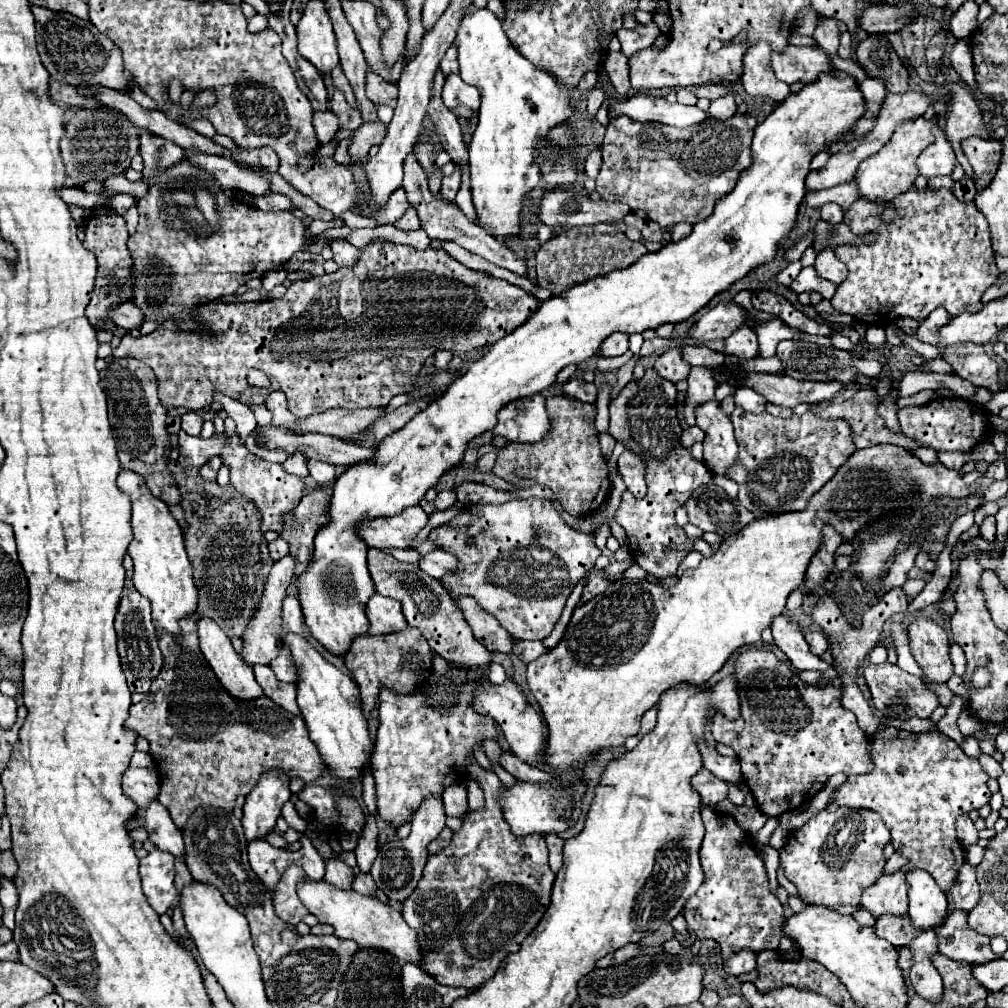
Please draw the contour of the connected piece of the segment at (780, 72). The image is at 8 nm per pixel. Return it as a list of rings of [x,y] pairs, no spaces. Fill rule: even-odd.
[[[786,46],[782,52],[772,52],[770,66],[778,80],[786,84],[814,82],[818,74],[834,70],[828,62],[828,54],[820,48]]]

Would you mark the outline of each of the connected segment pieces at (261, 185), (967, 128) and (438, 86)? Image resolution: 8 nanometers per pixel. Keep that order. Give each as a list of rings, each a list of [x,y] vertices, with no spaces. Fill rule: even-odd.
[[[196,154],[190,158],[190,162],[200,166],[202,170],[208,170],[208,174],[218,178],[224,188],[230,188],[230,190],[236,188],[236,190],[242,190],[252,196],[266,196],[272,192],[268,178],[264,178],[262,174],[258,174],[254,170],[236,166],[236,162],[232,158],[212,156],[212,154]]]
[[[954,82],[954,84],[950,84],[950,90],[952,90],[952,102],[950,102],[950,112],[946,116],[944,132],[946,132],[948,140],[952,142],[956,159],[963,167],[965,174],[974,179],[973,169],[960,147],[960,140],[964,140],[968,136],[1002,139],[1007,133],[1007,127],[1000,126],[986,134],[982,112],[978,110],[978,104],[974,102],[974,98],[968,94],[966,86],[960,82]]]
[[[438,68],[436,76],[434,76],[434,84],[432,84],[432,94],[430,94],[430,104],[428,104],[428,116],[432,118],[434,126],[436,126],[436,134],[440,138],[440,144],[444,146],[444,150],[452,156],[454,162],[468,162],[468,150],[466,144],[462,140],[462,130],[460,124],[456,120],[456,116],[444,106],[440,92],[444,86],[444,74]]]

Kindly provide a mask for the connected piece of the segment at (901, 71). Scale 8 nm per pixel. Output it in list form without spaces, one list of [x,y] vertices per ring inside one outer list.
[[[870,34],[856,46],[858,64],[868,76],[886,78],[892,94],[908,92],[908,70],[884,34]]]

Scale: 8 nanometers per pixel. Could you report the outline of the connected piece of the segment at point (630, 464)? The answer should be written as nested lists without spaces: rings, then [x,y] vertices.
[[[624,450],[622,456],[618,458],[618,472],[622,474],[628,490],[636,498],[644,498],[644,494],[646,494],[646,480],[644,480],[646,464],[644,464],[644,460],[638,454],[634,454],[632,450]]]

